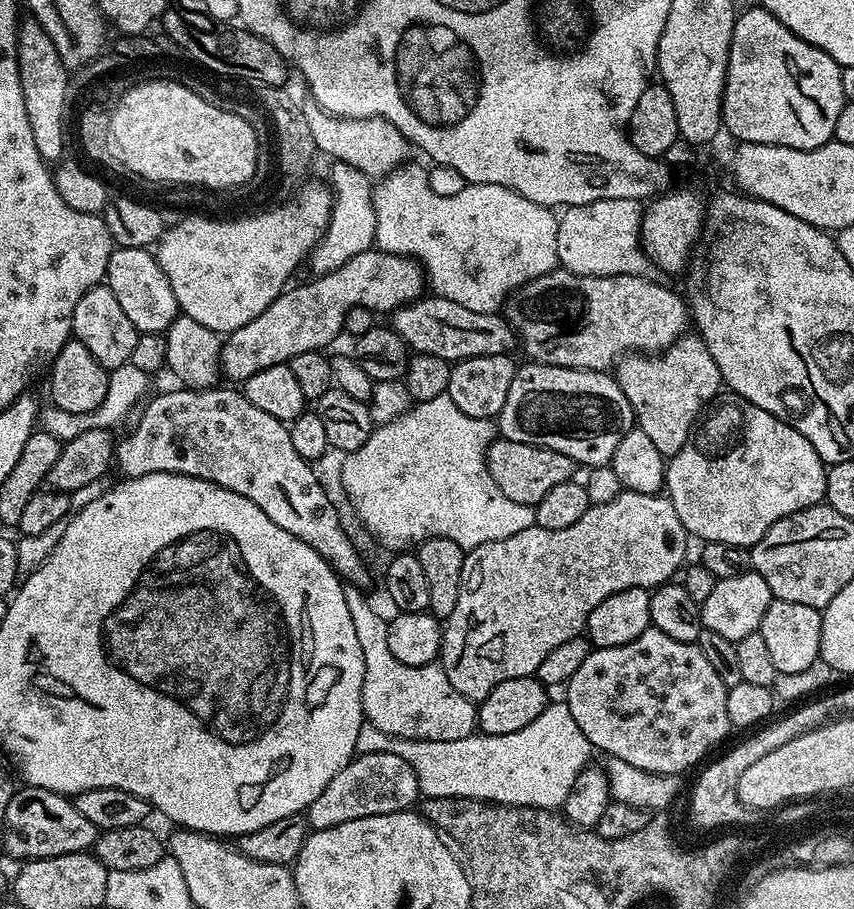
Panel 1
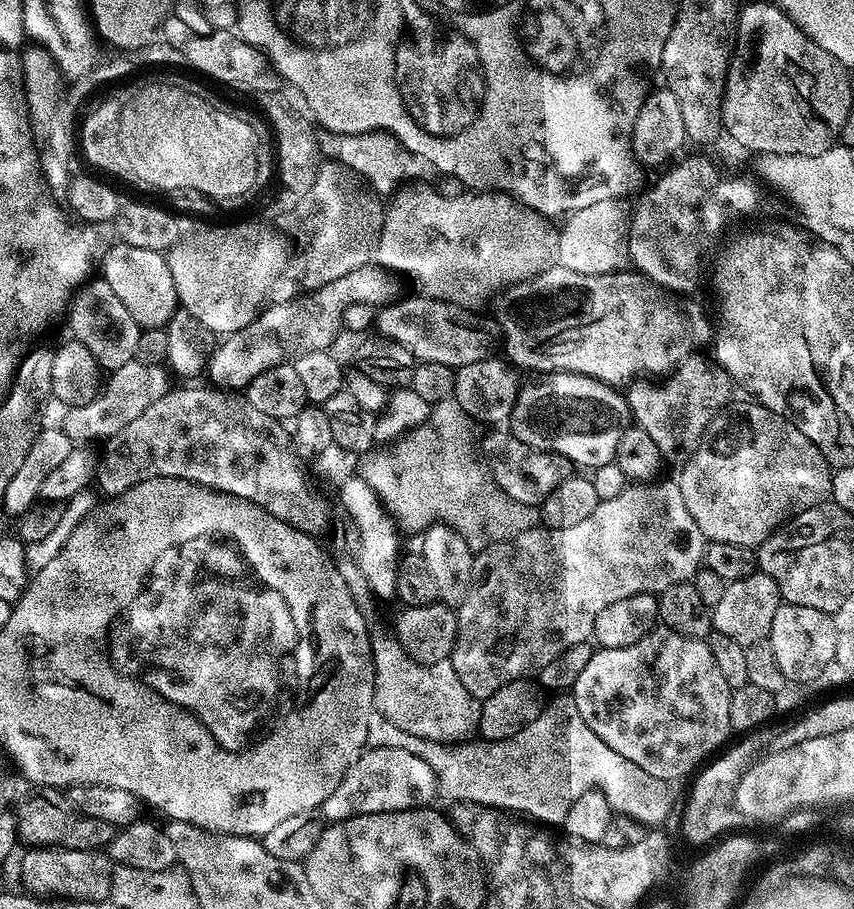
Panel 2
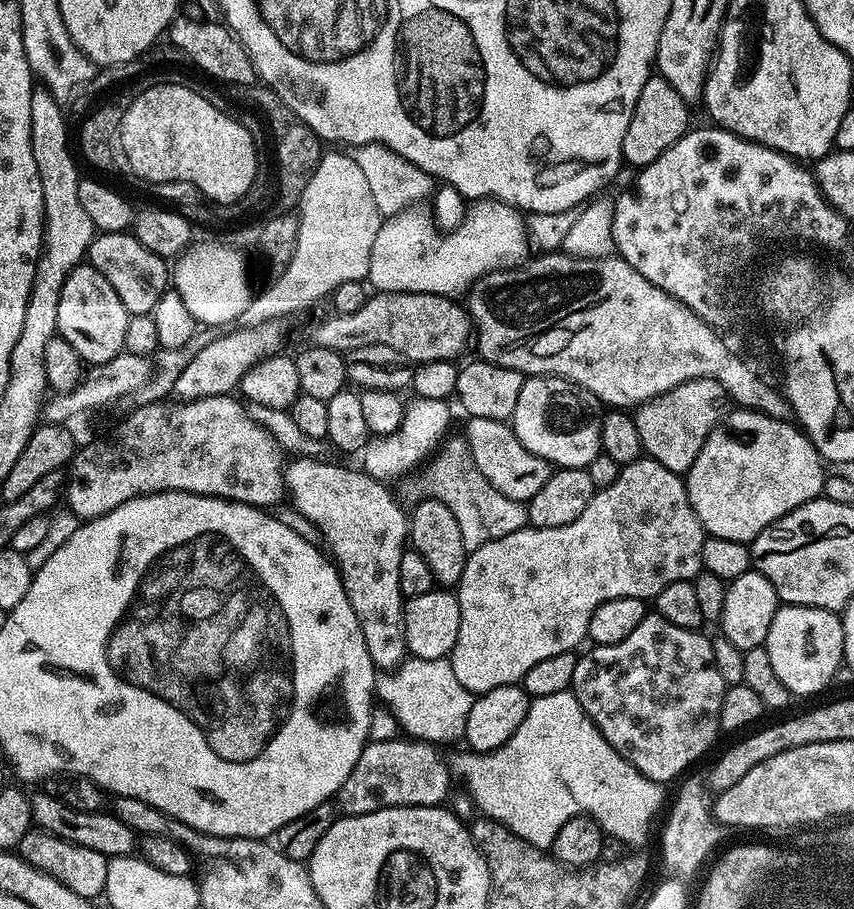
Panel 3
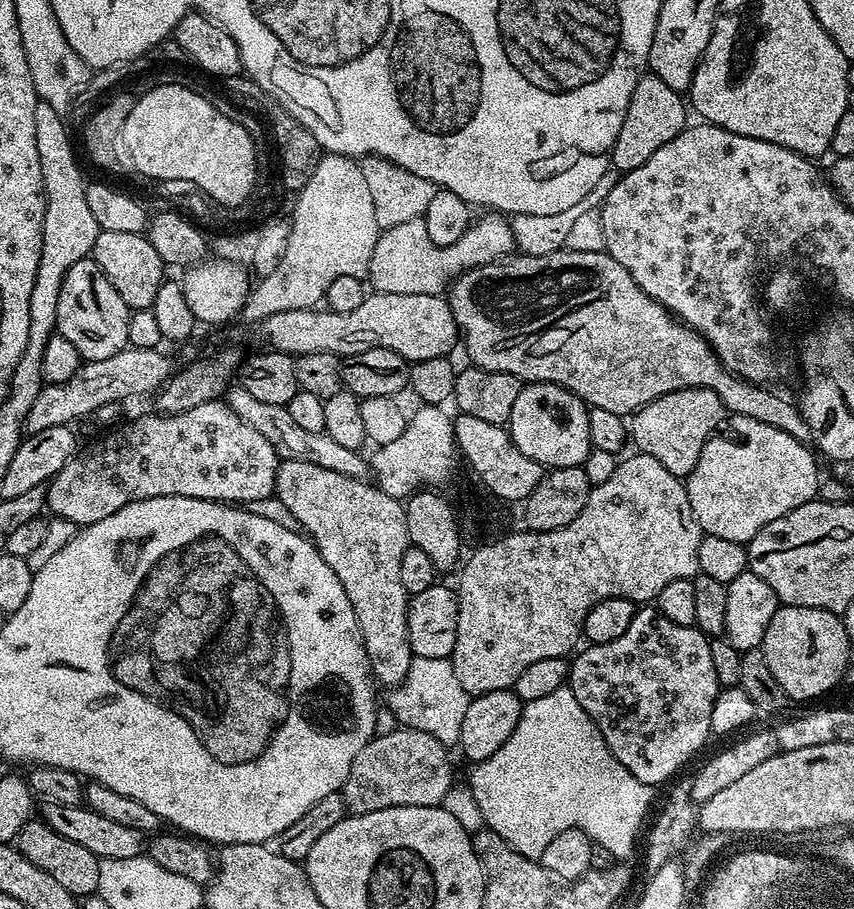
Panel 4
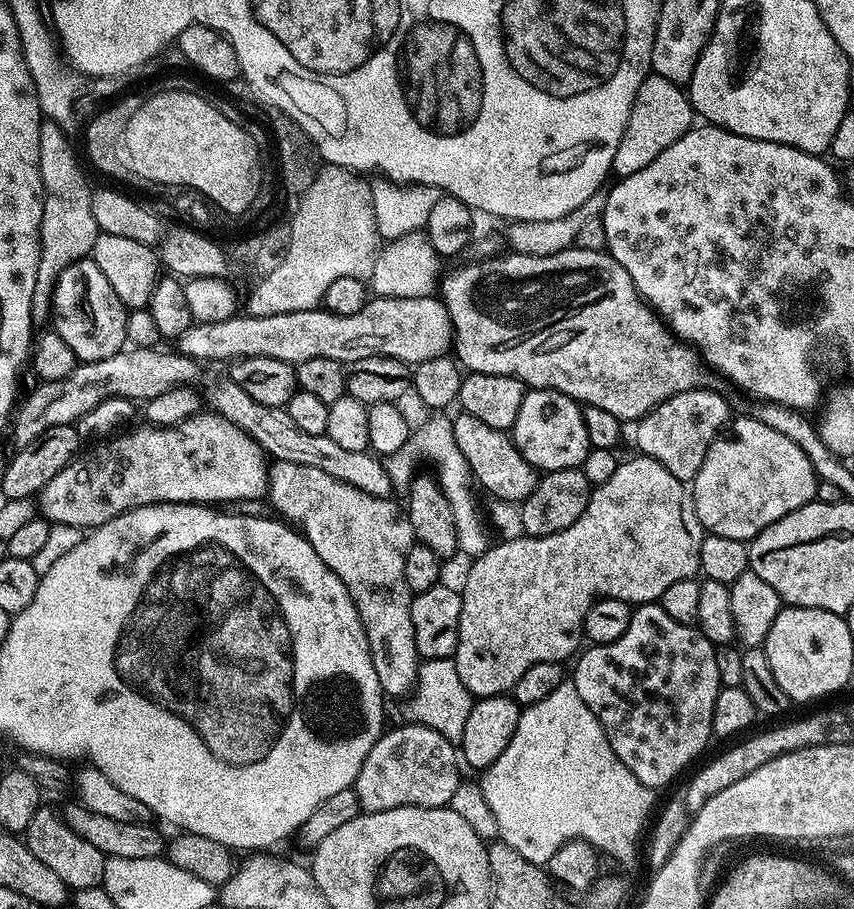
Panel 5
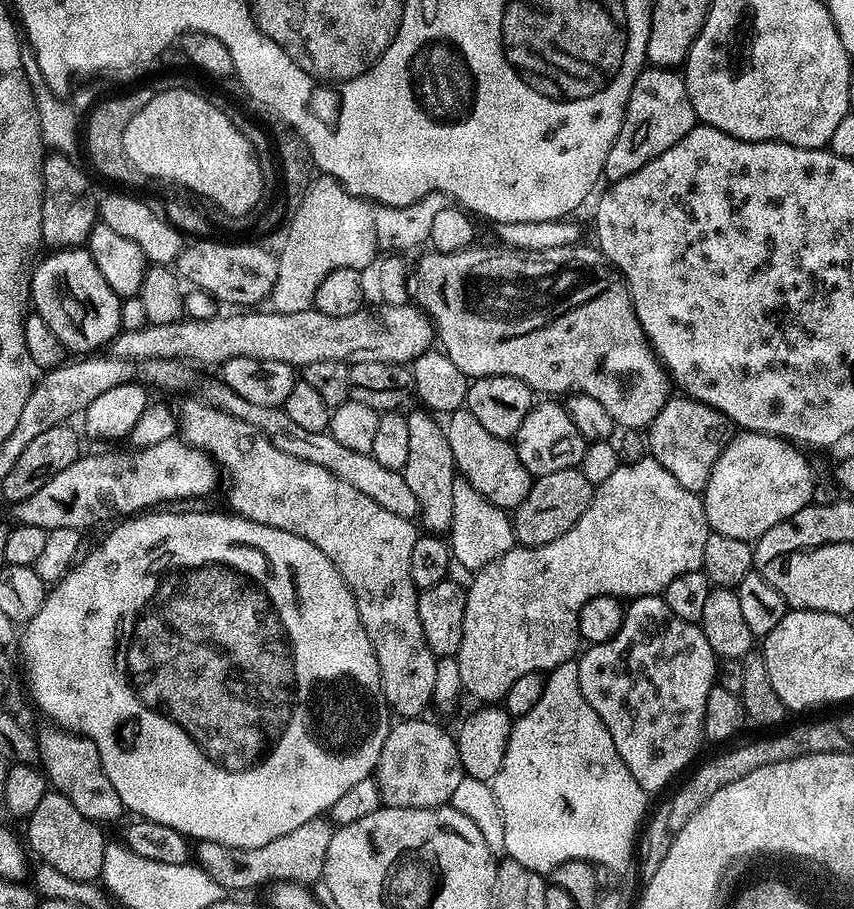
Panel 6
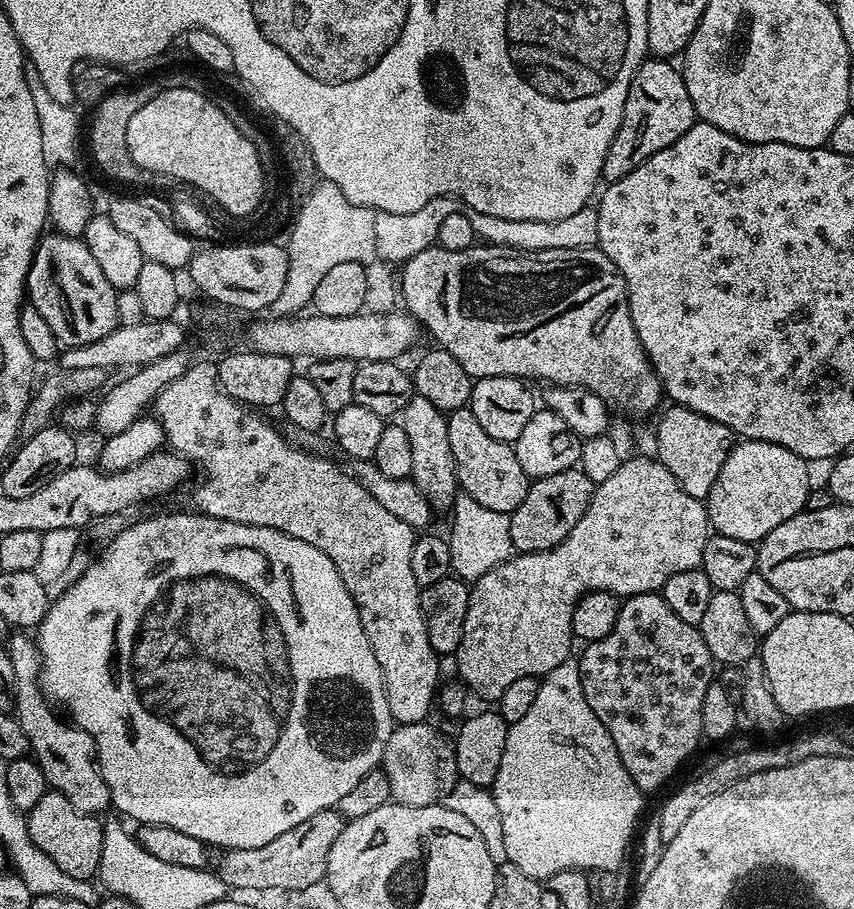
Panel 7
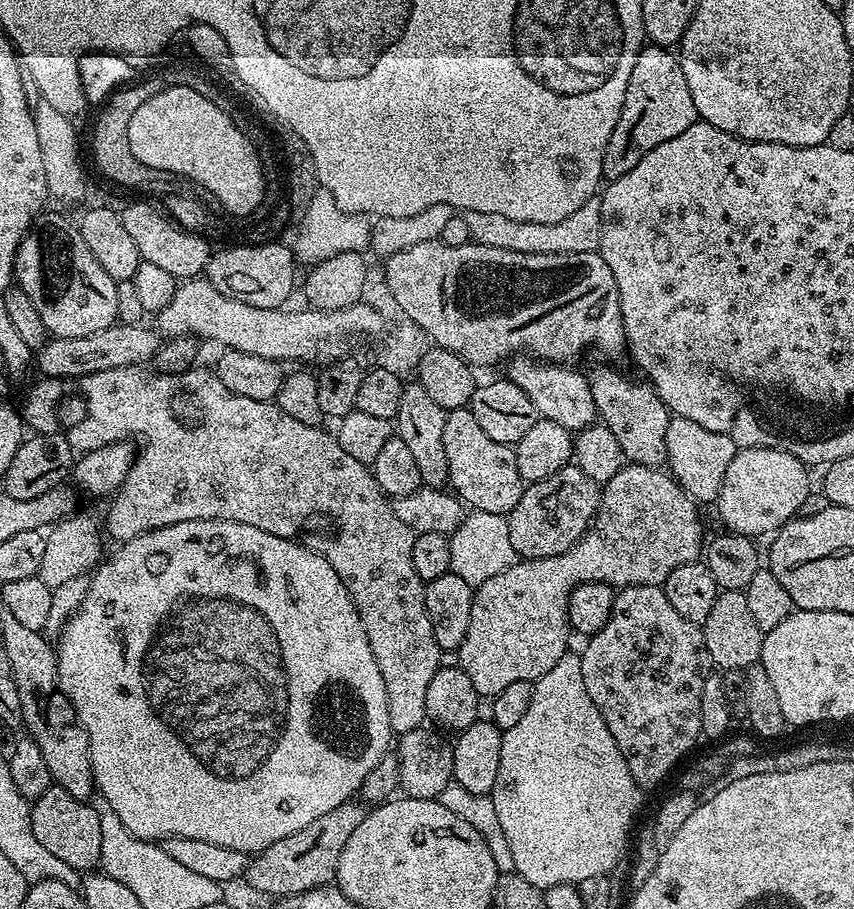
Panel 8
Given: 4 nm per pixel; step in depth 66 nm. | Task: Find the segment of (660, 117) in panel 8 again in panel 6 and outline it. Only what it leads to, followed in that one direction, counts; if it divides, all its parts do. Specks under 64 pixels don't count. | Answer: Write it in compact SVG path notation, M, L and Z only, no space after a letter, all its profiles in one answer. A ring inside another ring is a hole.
M645 67L634 82L634 90L630 90L622 130L618 130L618 138L614 138L610 154L606 154L603 179L608 182L621 180L634 174L634 170L642 170L646 162L658 158L658 154L666 154L674 142L686 138L697 124L683 75L670 68Z

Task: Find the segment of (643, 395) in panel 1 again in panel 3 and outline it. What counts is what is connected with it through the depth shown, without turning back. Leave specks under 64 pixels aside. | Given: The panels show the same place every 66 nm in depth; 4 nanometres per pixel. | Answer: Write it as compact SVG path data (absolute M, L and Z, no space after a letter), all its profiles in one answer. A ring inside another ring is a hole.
M710 378L687 380L682 386L655 396L639 405L634 412L641 449L651 459L666 466L666 470L686 474L694 458L698 458L708 435L721 423L724 404L726 393L723 386Z

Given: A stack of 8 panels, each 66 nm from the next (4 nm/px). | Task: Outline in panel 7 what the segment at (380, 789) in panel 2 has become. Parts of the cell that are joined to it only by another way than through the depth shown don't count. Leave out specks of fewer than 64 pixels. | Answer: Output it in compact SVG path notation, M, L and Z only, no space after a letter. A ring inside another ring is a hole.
M431 723L402 724L393 727L390 738L386 742L382 770L386 774L386 782L390 782L390 797L395 803L402 806L430 806L441 803L448 792L460 780L460 771L456 761L455 747L436 728L431 728Z

